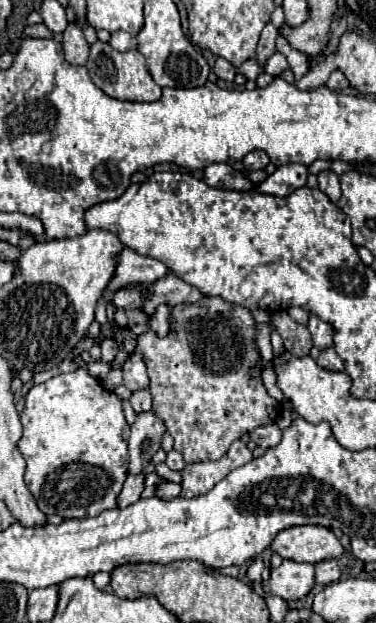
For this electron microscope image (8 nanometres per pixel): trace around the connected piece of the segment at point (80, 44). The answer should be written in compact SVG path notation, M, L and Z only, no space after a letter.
M71 23L65 33L63 33L63 51L65 51L65 59L71 63L71 65L85 65L87 57L89 57L89 43L85 41L85 35L83 31Z

